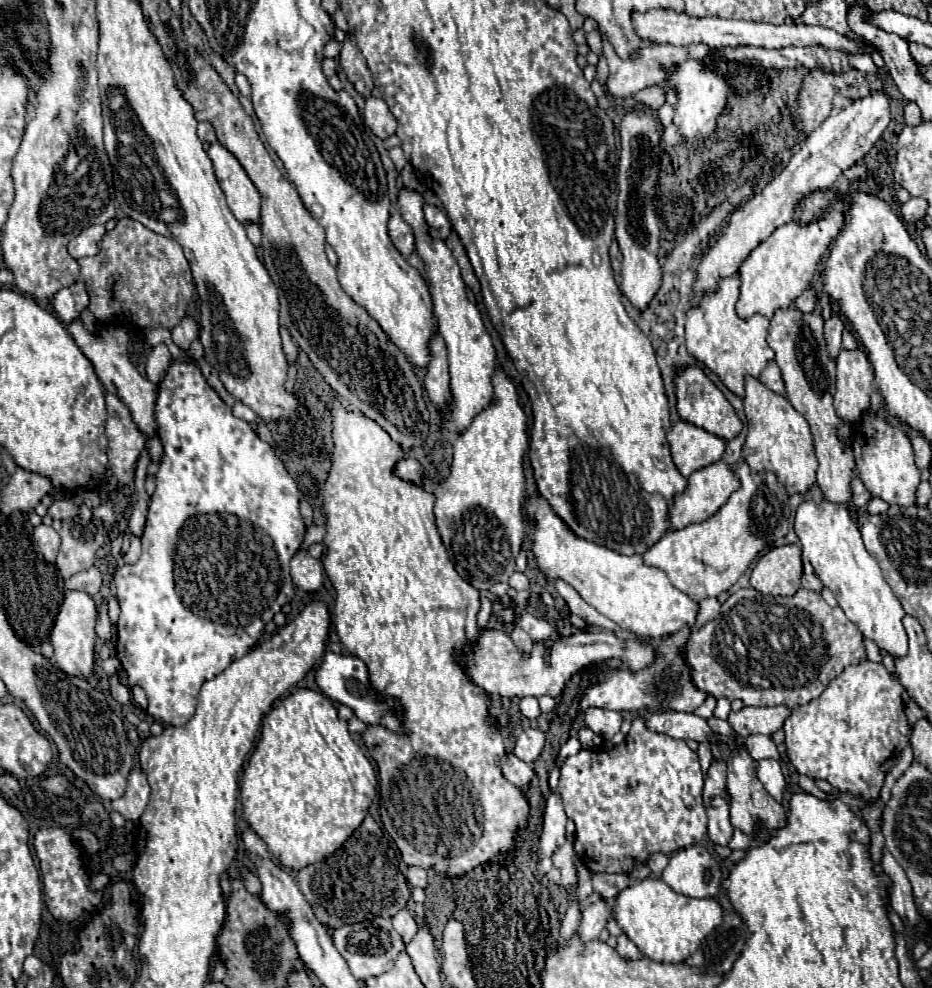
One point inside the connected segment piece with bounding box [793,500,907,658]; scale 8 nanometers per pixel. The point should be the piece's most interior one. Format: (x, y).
(829, 539)

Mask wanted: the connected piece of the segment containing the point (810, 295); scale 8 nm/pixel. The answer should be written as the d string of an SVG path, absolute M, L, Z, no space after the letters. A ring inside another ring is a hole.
M807 288L797 300L795 300L795 306L801 310L801 312L811 312L817 304L817 292L815 288Z

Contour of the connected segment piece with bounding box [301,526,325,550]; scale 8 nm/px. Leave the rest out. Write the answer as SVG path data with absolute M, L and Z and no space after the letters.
M309 526L309 528L307 528L307 536L305 536L305 540L303 540L301 548L305 548L305 550L307 550L311 544L321 542L321 540L323 540L323 536L325 536L325 528L323 528L323 526Z

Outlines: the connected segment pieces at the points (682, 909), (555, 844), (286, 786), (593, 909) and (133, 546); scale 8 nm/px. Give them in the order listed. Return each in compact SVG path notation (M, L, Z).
M645 878L619 892L613 904L613 918L647 958L677 964L687 954L693 954L703 938L721 924L723 910L713 898L689 898L673 892L663 880Z
M553 790L553 794L547 798L545 812L543 812L543 830L539 836L539 856L553 856L555 850L559 850L565 844L565 810L559 794Z
M299 688L281 698L263 718L261 738L241 778L243 818L263 838L281 866L301 870L333 854L359 828L373 802L375 784L371 762L351 738L347 722L339 720L333 702L321 692Z
M603 900L593 902L587 908L583 908L583 918L577 928L579 940L583 940L583 942L597 940L601 930L607 926L607 918L609 918L609 906Z
M134 537L130 542L128 551L123 555L123 560L126 564L134 564L141 555L140 538Z

